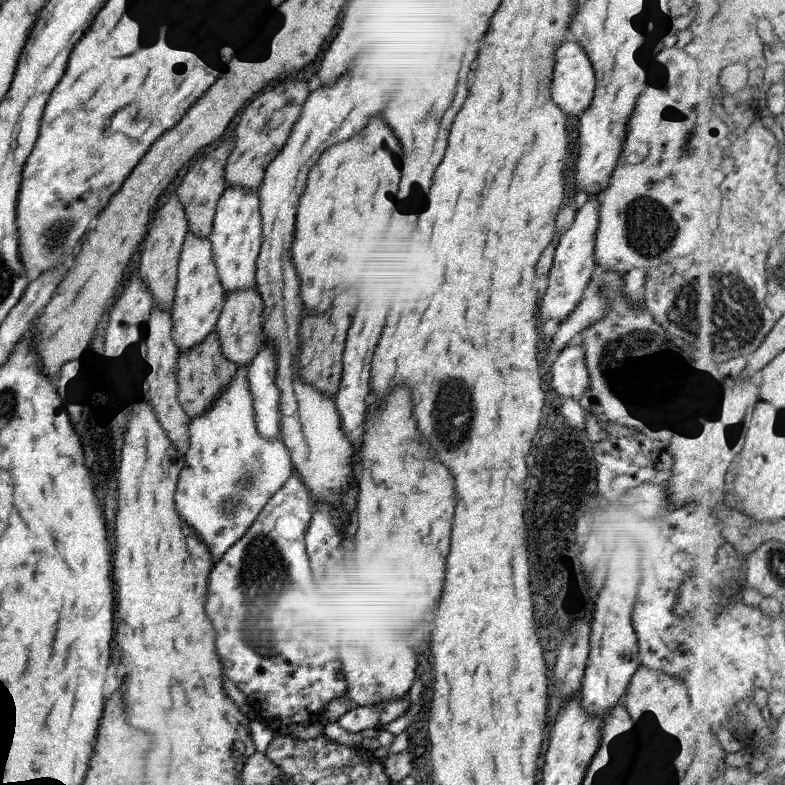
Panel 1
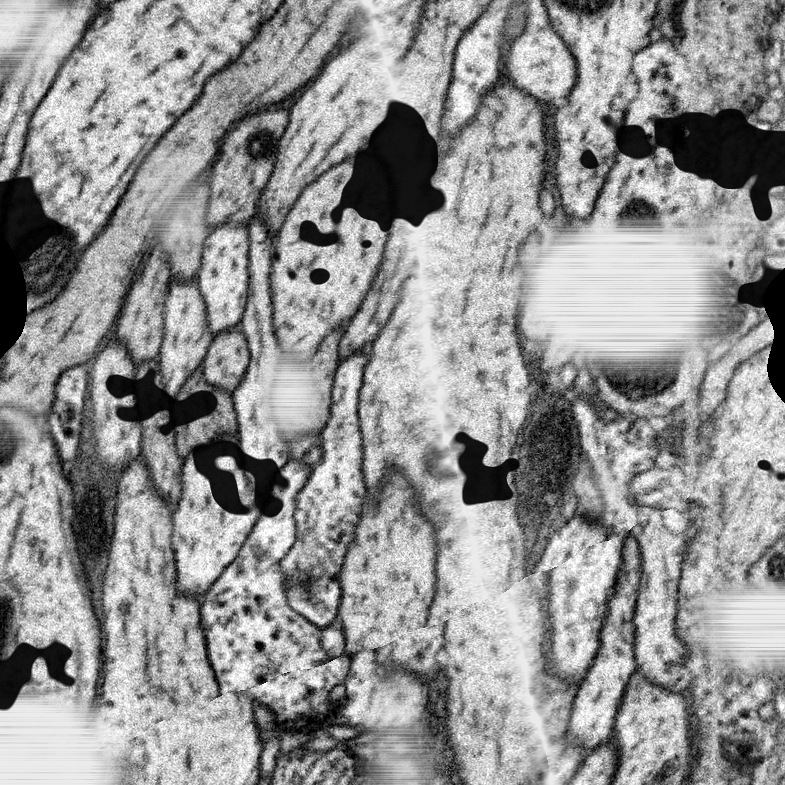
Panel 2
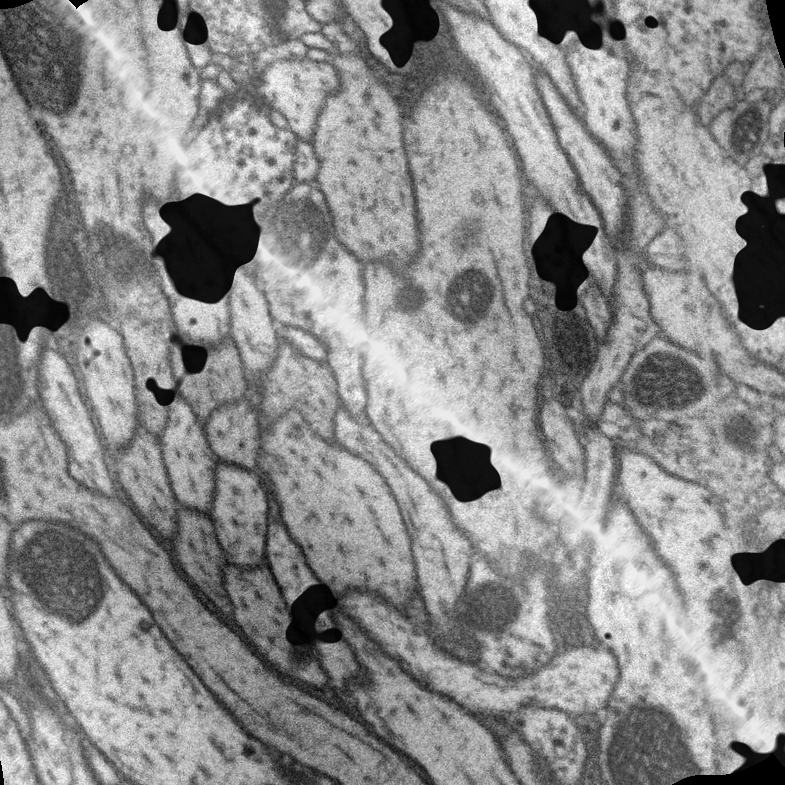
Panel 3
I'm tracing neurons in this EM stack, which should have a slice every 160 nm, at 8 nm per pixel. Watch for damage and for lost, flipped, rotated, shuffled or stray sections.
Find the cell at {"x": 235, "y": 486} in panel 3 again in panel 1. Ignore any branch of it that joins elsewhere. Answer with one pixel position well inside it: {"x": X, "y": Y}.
{"x": 235, "y": 237}

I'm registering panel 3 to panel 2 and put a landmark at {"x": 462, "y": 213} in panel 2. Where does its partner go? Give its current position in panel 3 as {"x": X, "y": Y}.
{"x": 494, "y": 545}

